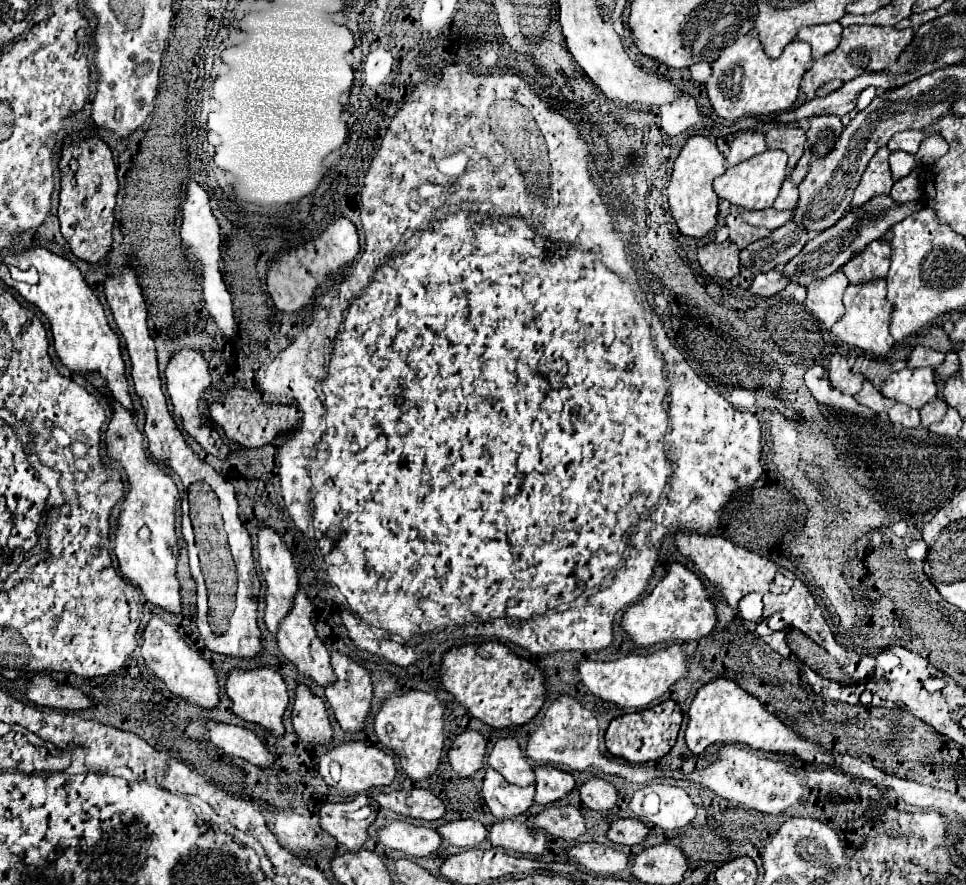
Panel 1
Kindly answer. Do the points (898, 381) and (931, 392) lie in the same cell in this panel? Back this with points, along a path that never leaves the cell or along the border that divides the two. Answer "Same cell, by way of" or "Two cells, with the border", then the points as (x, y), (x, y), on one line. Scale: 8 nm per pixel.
Same cell, by way of (915, 386)

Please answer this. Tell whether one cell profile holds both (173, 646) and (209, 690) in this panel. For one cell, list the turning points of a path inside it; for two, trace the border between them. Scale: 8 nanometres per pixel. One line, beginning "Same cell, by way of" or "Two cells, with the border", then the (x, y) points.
Same cell, by way of (193, 676)

